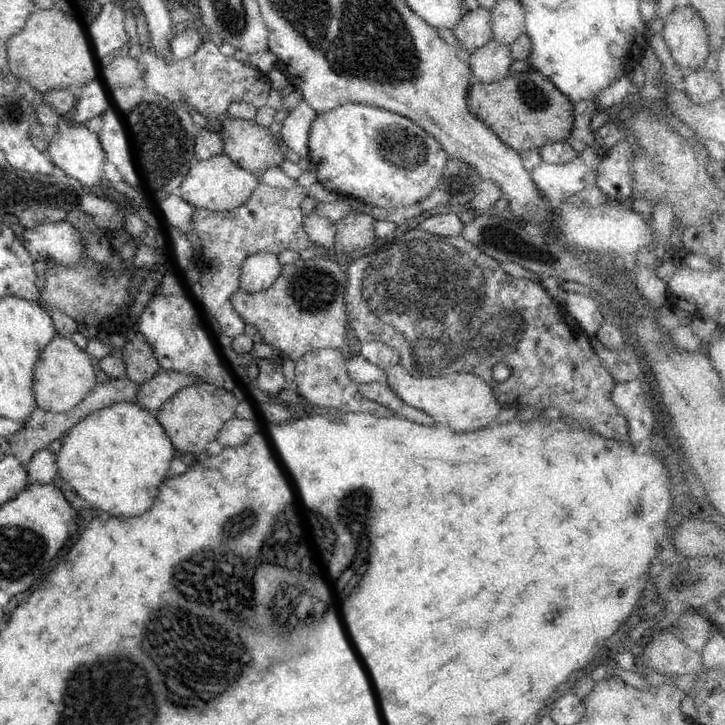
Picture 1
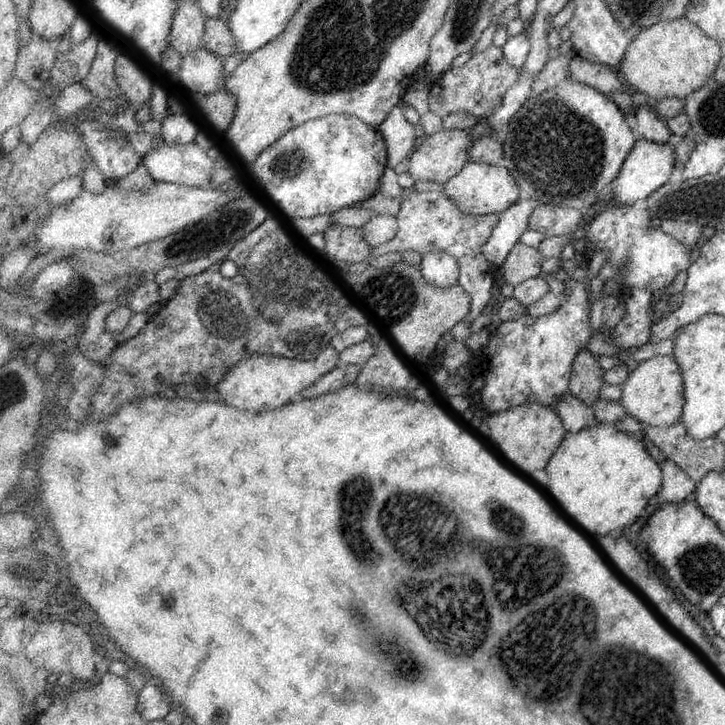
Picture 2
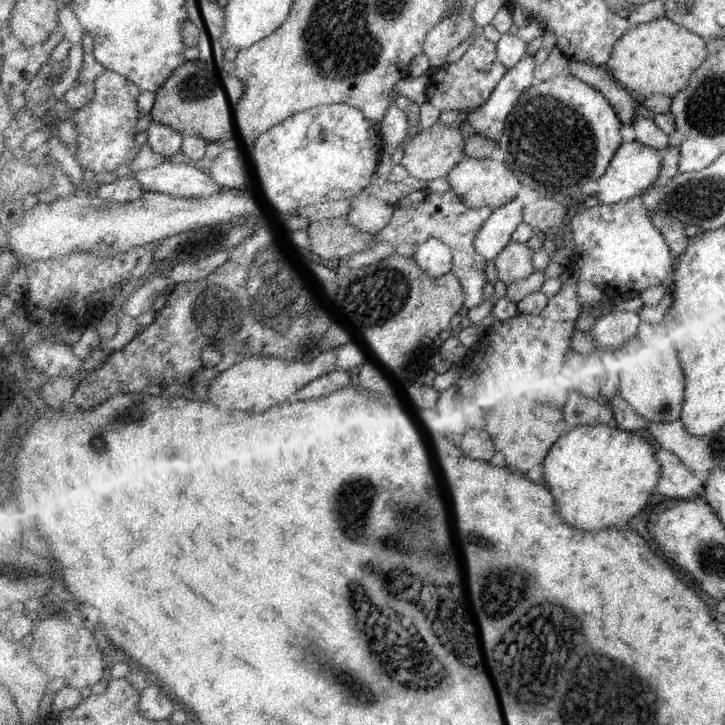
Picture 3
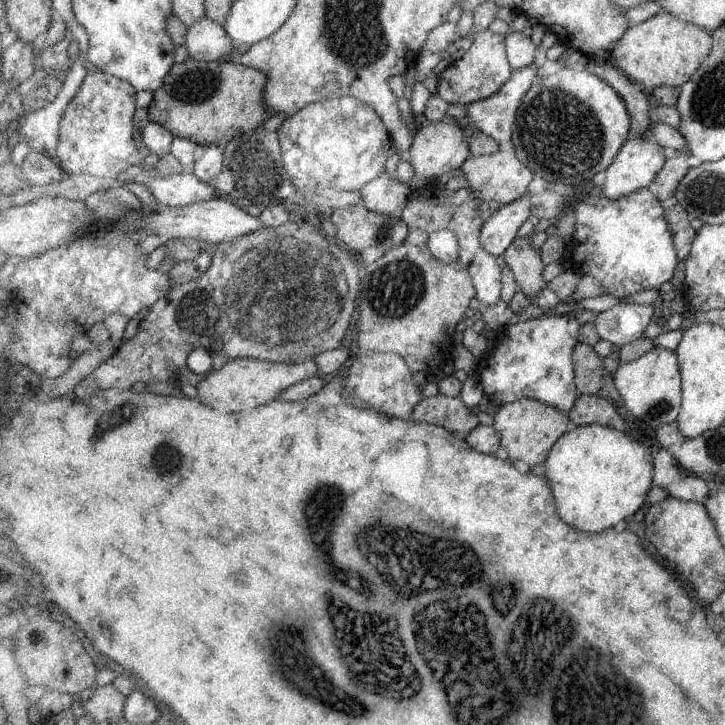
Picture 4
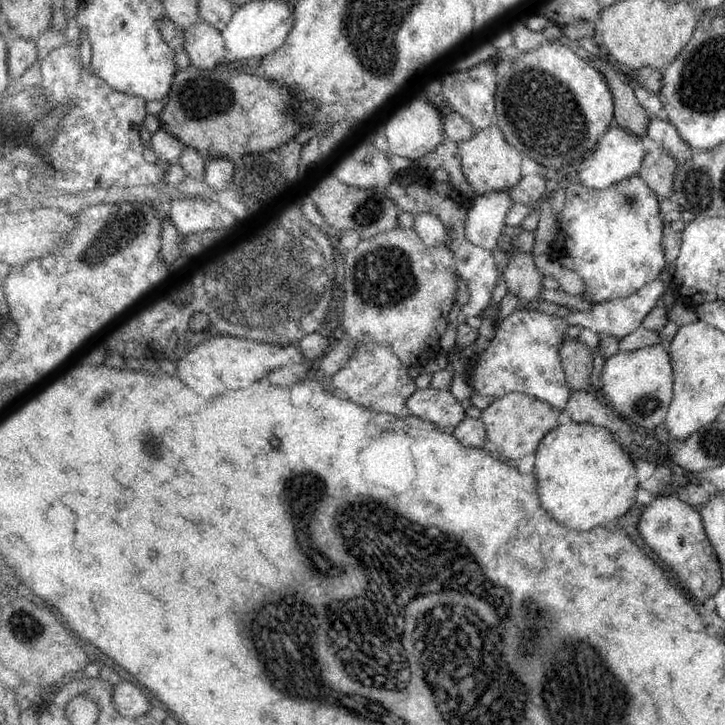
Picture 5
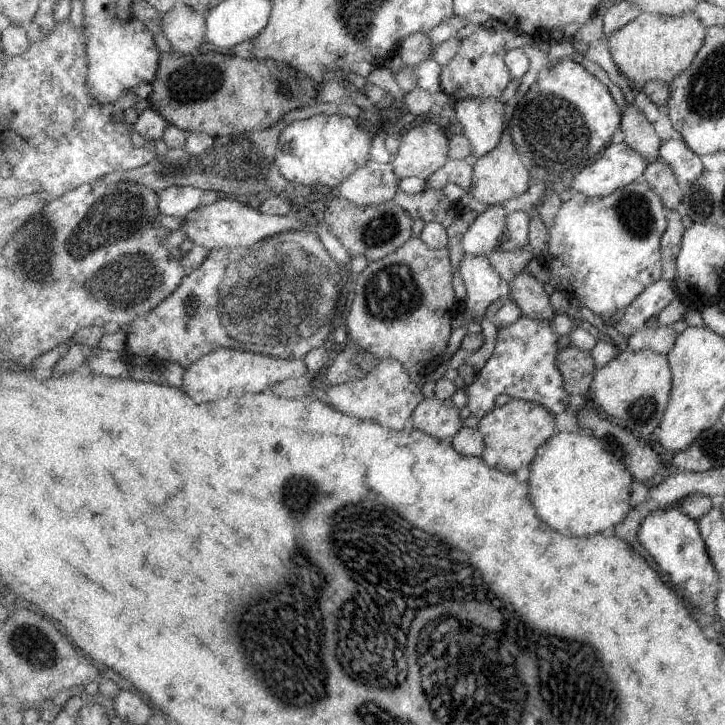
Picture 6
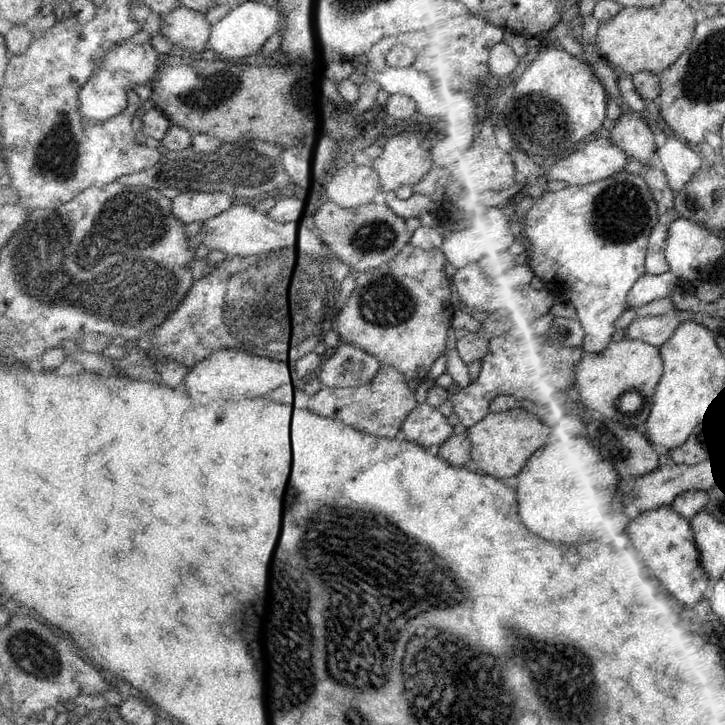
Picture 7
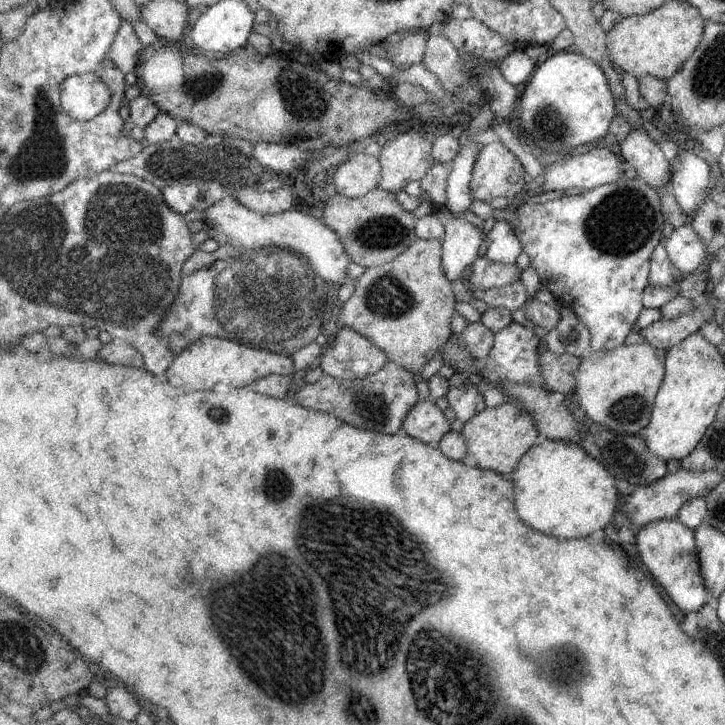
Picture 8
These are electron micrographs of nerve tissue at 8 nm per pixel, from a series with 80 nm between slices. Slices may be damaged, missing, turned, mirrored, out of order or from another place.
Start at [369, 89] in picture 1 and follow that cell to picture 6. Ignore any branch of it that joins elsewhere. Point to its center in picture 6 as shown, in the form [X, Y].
[359, 0]

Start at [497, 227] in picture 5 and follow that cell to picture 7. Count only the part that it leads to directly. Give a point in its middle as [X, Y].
[463, 249]

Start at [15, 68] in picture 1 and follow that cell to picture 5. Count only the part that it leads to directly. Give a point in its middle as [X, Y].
[645, 36]

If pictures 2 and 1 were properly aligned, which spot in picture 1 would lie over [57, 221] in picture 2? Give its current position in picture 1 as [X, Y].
[674, 231]

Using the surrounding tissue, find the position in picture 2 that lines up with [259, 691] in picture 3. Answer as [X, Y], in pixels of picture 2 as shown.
[249, 692]

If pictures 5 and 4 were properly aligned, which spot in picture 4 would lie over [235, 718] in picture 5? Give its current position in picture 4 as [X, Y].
[240, 724]

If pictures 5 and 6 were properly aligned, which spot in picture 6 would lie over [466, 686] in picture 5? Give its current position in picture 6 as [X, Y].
[468, 689]

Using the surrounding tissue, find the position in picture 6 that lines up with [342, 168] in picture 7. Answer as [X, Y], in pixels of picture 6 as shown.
[353, 162]

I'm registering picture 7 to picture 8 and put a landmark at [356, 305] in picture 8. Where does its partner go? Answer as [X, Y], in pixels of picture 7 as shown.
[352, 311]

